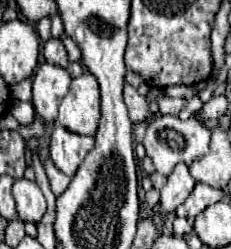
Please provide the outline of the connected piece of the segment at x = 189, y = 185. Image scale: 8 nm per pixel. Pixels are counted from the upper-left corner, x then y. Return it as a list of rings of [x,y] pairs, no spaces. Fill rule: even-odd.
[[[178,164],[174,168],[174,172],[168,176],[166,186],[160,190],[162,198],[160,198],[160,206],[164,212],[174,212],[192,192],[194,188],[194,178],[188,172],[186,164]]]

